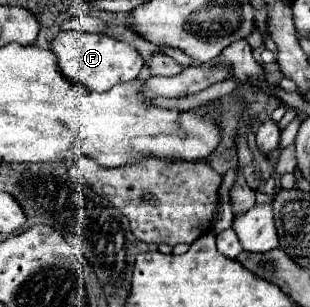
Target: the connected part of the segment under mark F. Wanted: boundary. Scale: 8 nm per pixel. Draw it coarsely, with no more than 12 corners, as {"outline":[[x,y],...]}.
{"outline":[[59,32],[59,72],[95,92],[135,80],[145,60],[111,36]]}

